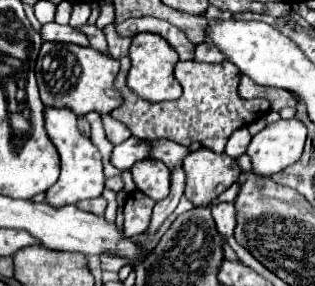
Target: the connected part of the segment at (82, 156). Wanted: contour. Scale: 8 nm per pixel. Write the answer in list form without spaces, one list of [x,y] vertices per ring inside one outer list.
[[[46,106],[44,108],[44,120],[46,120],[46,132],[56,146],[60,160],[62,160],[62,170],[58,182],[46,192],[46,202],[52,206],[66,206],[66,204],[76,204],[86,198],[98,198],[104,190],[104,172],[102,172],[102,158],[98,148],[90,142],[90,138],[82,136],[78,130],[78,116],[68,108],[68,106]]]

